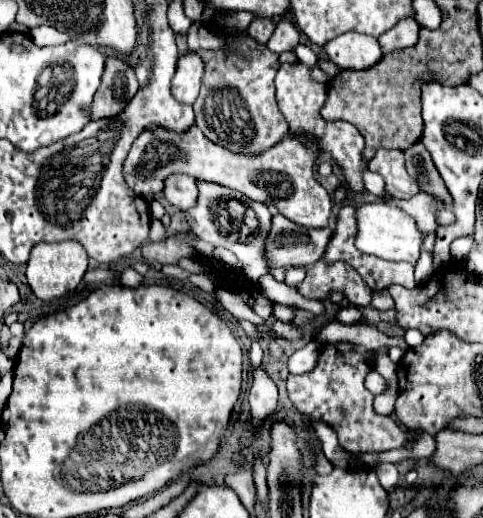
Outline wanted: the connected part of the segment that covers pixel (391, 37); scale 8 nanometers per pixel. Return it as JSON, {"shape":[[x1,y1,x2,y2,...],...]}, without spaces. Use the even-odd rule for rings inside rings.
{"shape":[[411,18,401,20,378,38,382,54,394,52,394,50,404,50,410,48,418,42,420,25]]}

